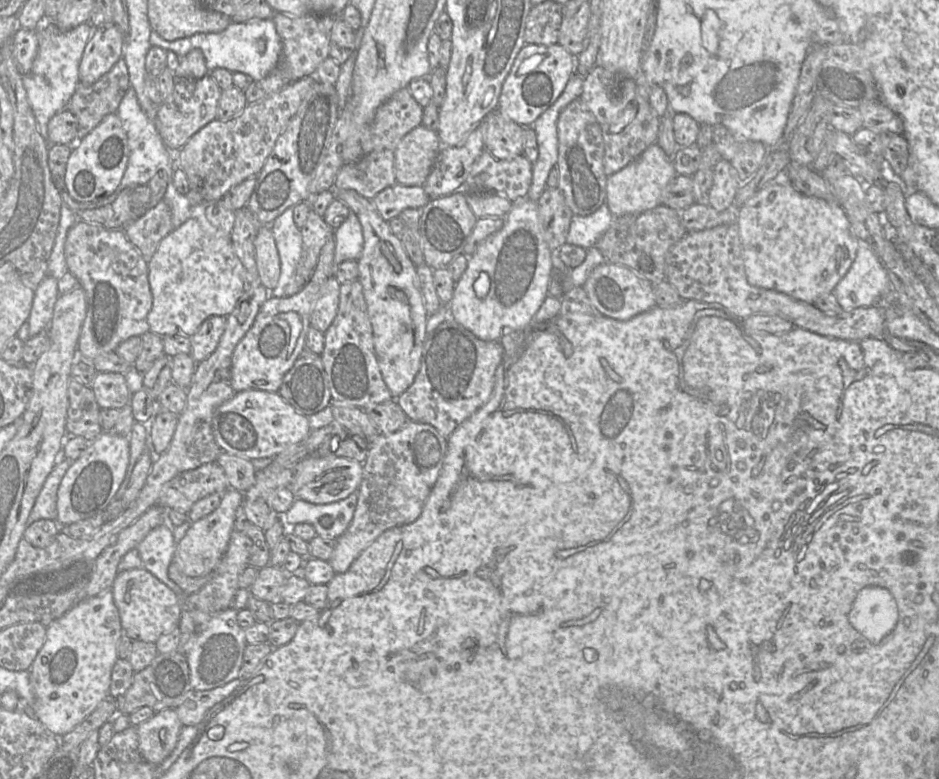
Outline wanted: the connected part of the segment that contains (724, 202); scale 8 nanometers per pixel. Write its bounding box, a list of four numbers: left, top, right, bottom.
[706,159,740,214]

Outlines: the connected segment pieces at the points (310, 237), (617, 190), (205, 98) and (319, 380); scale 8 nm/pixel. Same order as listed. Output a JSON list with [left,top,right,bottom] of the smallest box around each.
[[296,210,334,287],[606,143,677,217],[156,73,221,152],[278,347,331,416]]

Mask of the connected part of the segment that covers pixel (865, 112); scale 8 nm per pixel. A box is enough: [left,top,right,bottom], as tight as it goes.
[858,101,904,134]

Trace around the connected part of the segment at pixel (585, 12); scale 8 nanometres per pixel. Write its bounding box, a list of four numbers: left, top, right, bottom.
[558,2,590,56]

